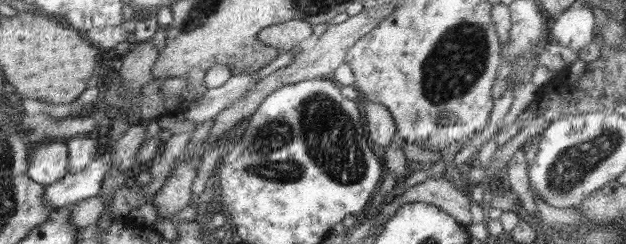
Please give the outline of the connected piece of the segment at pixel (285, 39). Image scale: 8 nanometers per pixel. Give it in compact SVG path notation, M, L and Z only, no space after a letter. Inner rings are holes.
M290 20L259 31L257 40L266 44L266 47L288 52L312 34L311 27L304 20Z

